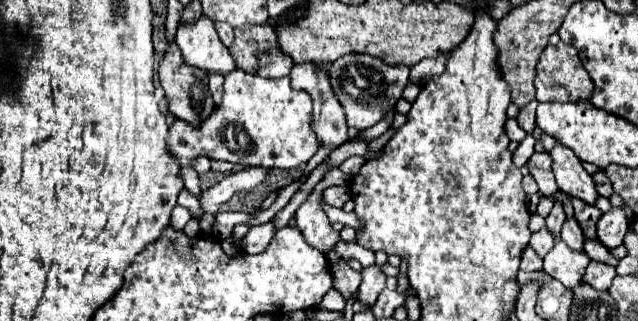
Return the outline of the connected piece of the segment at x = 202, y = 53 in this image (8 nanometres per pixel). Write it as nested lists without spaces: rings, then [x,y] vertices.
[[[201,16],[195,24],[181,24],[175,42],[191,66],[223,76],[235,68],[235,60],[215,32],[215,22],[207,20],[207,16]]]

